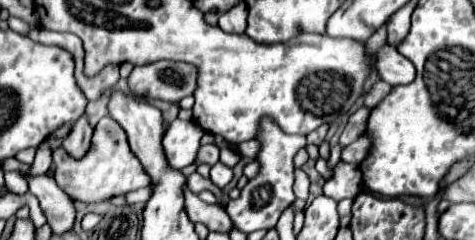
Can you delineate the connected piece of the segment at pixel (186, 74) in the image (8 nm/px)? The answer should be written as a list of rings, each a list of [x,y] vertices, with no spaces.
[[[152,62],[136,66],[128,78],[128,88],[136,98],[156,98],[178,102],[190,96],[196,86],[196,70],[184,62]]]

